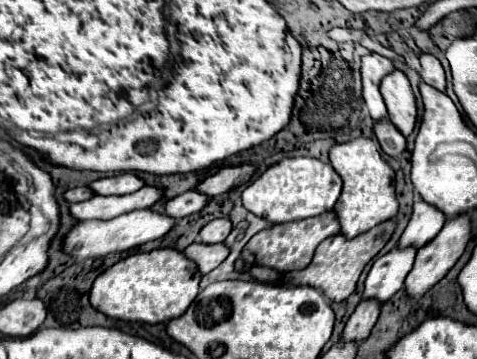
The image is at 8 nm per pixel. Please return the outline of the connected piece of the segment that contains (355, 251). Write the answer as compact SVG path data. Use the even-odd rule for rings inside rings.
M386 220L378 226L374 226L372 230L360 234L358 238L344 238L342 234L334 236L334 238L326 238L318 244L316 248L316 254L312 258L312 262L304 268L304 270L298 270L298 272L292 272L292 278L286 278L284 282L286 284L292 284L292 286L298 286L298 284L306 284L306 286L314 286L318 288L328 300L332 302L342 302L346 300L354 290L356 290L356 284L358 284L358 278L364 270L364 266L382 250L382 246L388 242L388 238L392 236L394 232L394 220Z

